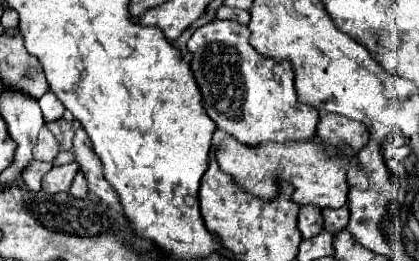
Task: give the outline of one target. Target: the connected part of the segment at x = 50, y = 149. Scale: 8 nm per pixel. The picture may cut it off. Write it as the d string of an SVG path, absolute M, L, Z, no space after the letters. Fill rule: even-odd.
M42 127L38 133L38 141L32 149L32 157L38 161L52 161L56 155L58 155L58 141L46 127Z

